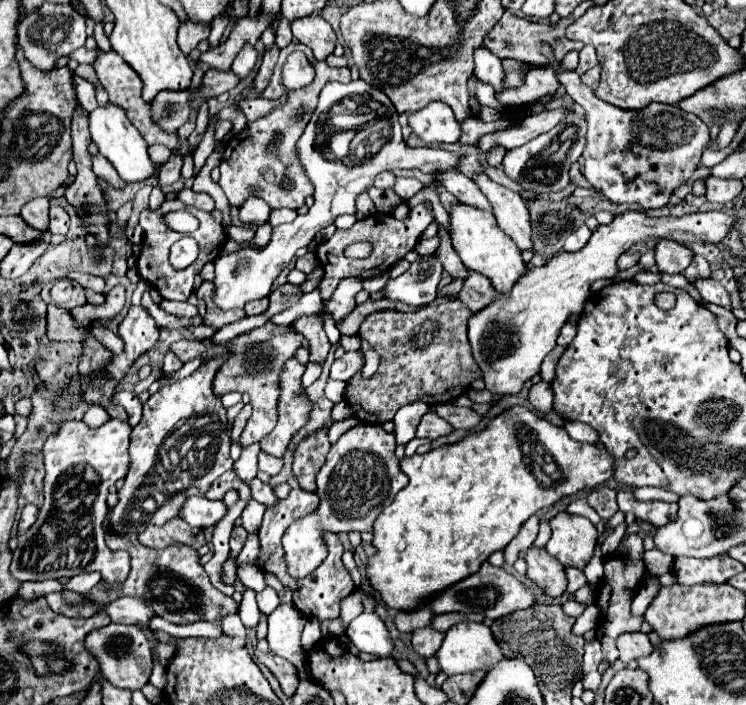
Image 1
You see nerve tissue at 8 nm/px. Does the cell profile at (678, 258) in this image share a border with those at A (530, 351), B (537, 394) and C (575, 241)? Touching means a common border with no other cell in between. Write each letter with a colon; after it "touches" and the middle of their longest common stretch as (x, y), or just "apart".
A: touches (674, 241)
B: apart
C: apart

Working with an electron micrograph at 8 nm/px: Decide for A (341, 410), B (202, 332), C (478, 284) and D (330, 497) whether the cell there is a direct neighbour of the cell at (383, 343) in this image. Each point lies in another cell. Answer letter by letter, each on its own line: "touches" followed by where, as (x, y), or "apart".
A: touches (349, 406)
B: apart
C: touches (464, 304)
D: touches (370, 423)

